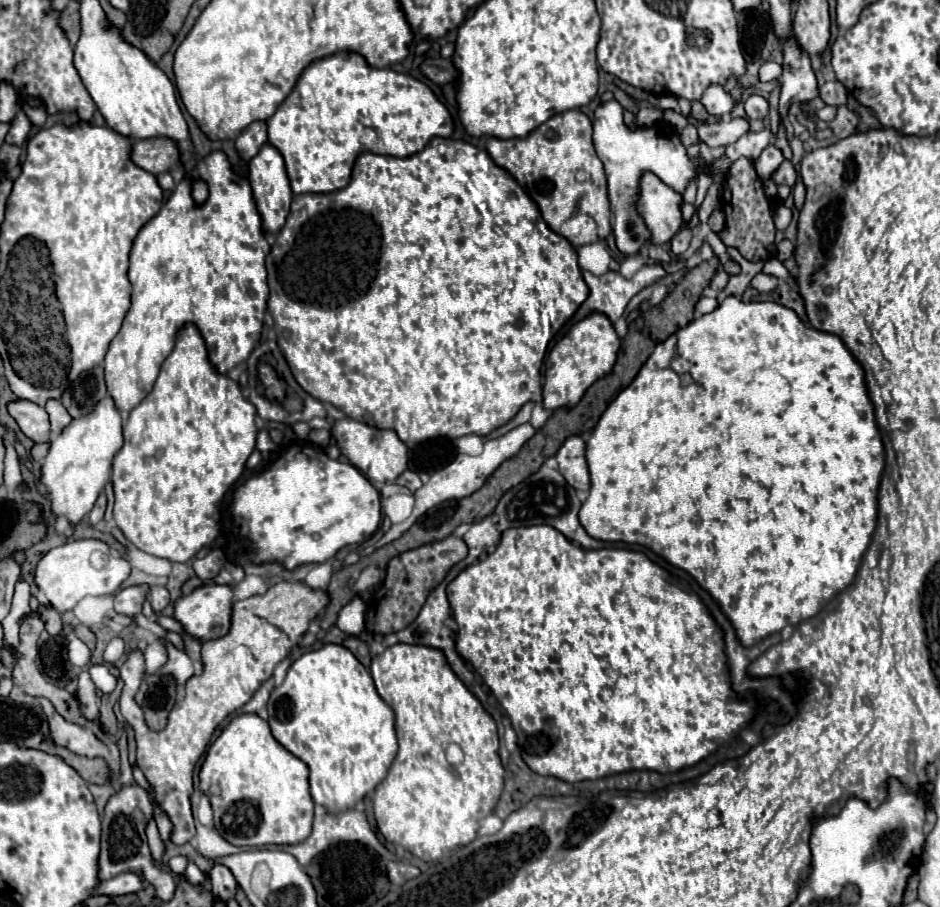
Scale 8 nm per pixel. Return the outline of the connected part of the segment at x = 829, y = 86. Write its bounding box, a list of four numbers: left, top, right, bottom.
[820,81,848,105]

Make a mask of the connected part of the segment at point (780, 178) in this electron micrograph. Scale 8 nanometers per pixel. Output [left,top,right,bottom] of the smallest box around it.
[770,159,796,187]

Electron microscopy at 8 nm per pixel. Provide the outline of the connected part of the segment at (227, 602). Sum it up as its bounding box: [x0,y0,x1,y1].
[174,585,232,643]

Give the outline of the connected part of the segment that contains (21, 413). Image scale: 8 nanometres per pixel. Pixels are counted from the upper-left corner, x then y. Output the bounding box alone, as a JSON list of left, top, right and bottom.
[8,399,50,443]

